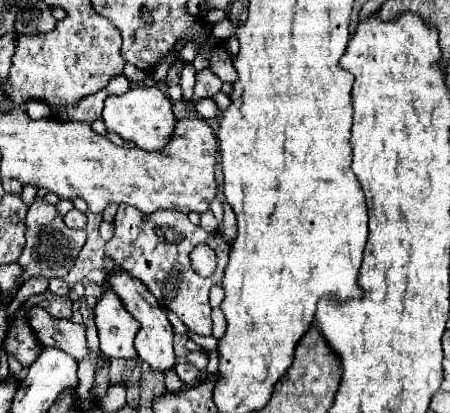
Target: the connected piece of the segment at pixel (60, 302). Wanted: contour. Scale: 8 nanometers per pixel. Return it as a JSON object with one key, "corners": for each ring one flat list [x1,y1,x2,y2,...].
{"corners":[[45,291,43,295,37,295,37,297,53,297,53,303,51,301,41,301,39,305,43,309,47,309,53,317,59,317,59,319,71,319,73,315,73,309,71,309,71,299,69,297,57,297,57,295,51,295,49,291]]}

